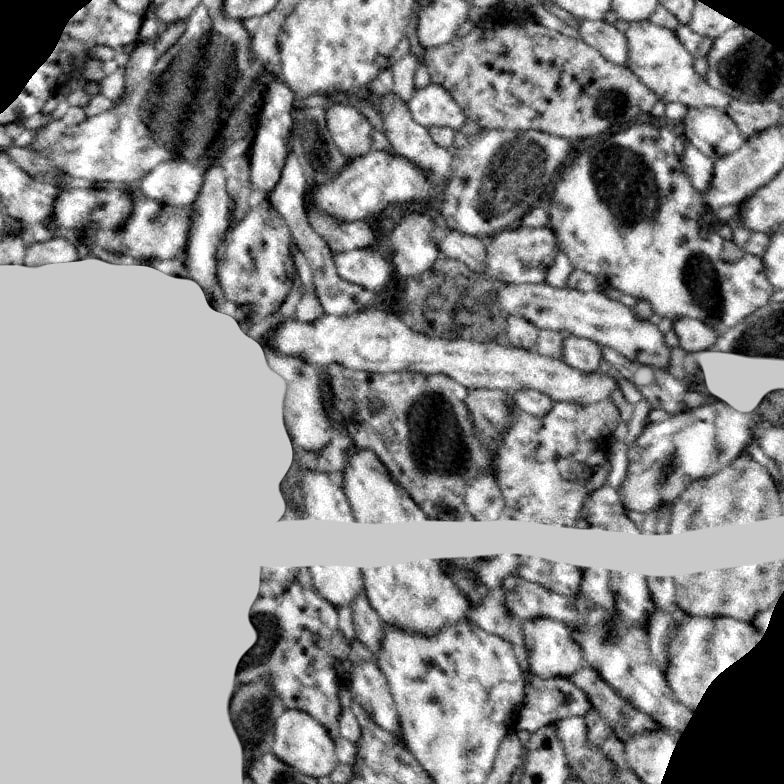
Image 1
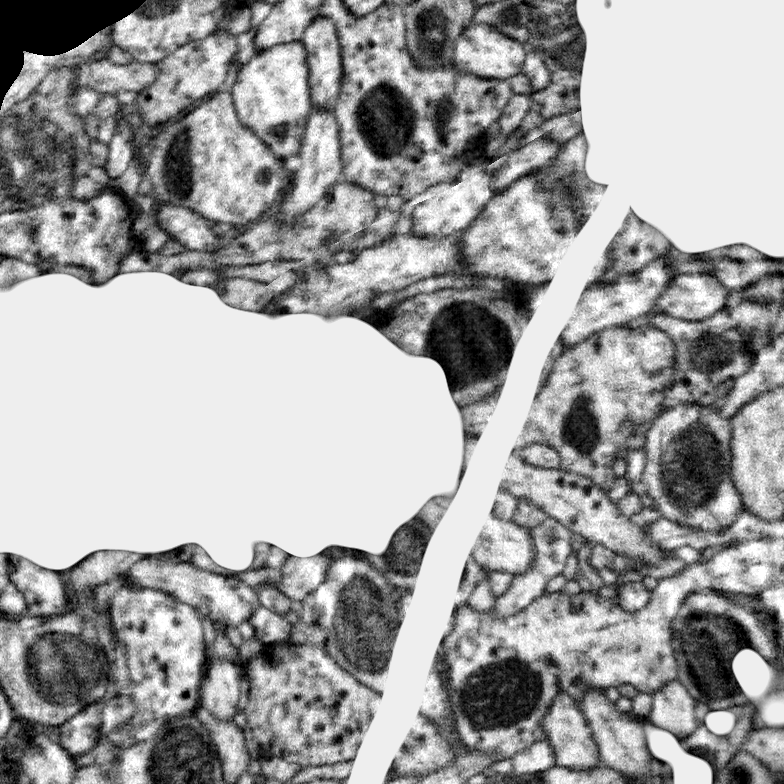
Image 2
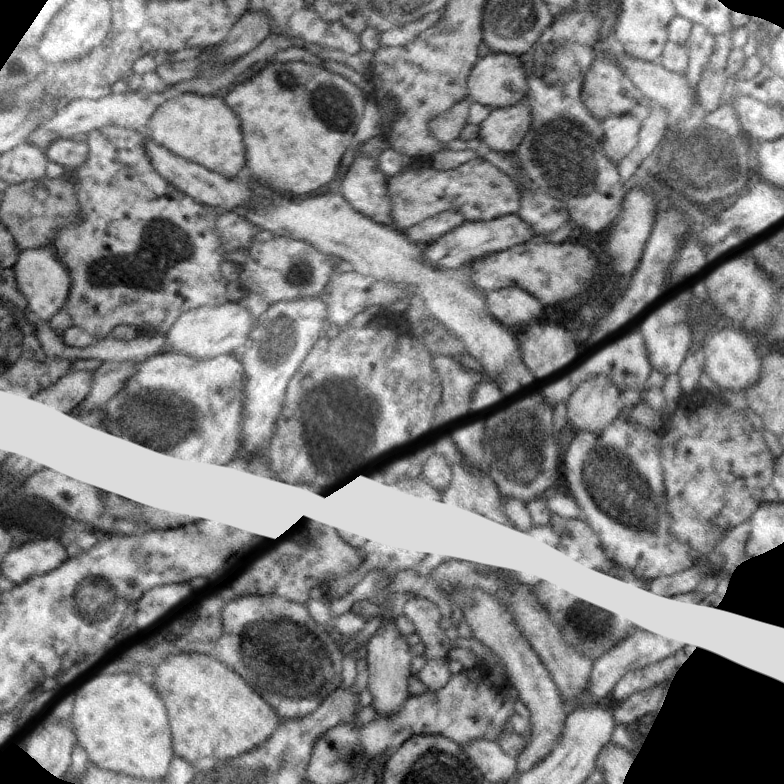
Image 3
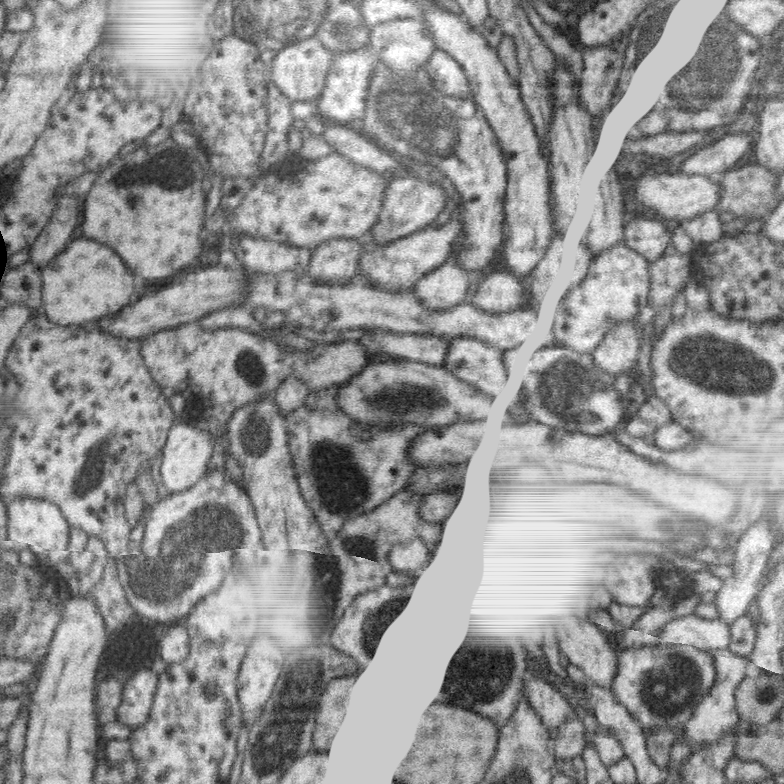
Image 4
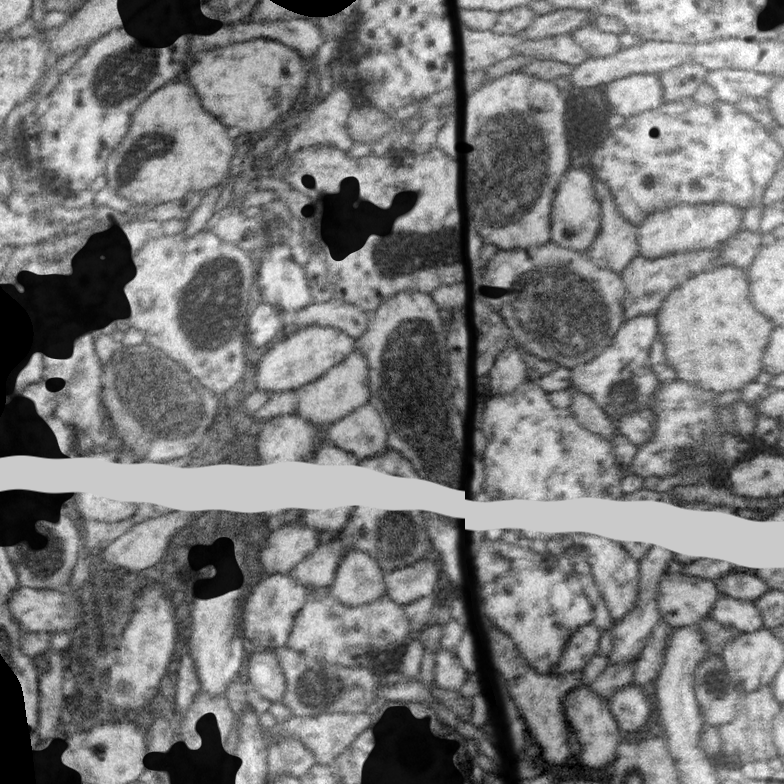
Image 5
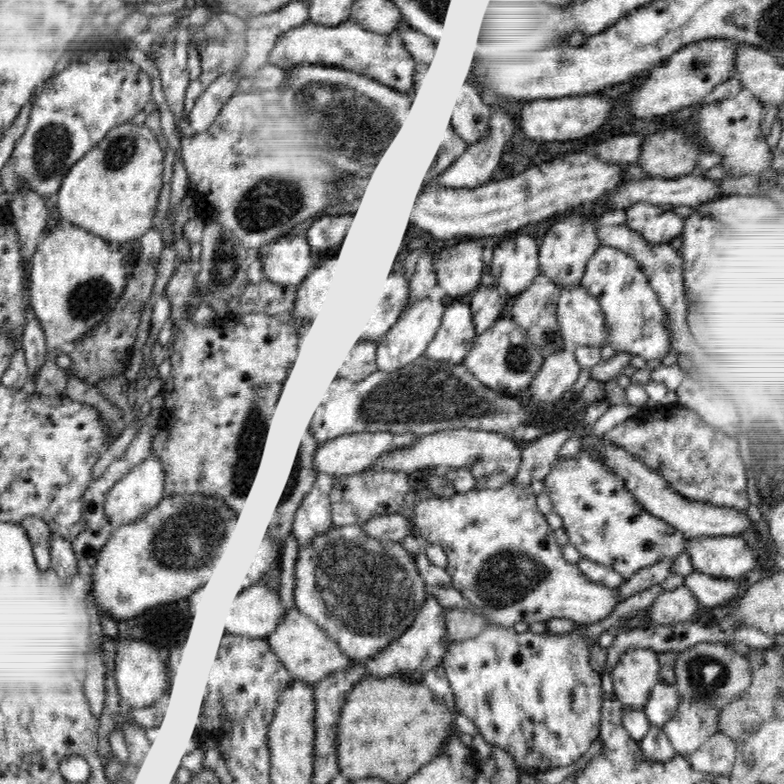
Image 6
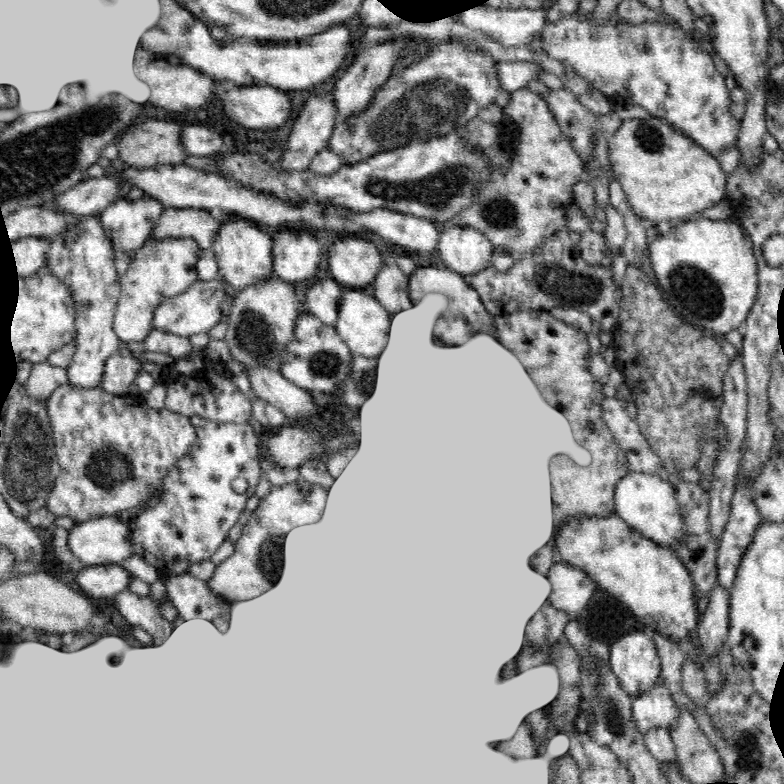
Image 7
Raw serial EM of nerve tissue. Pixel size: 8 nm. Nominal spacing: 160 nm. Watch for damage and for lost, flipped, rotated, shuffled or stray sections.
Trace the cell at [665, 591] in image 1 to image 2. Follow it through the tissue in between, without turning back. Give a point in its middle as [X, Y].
[772, 367]

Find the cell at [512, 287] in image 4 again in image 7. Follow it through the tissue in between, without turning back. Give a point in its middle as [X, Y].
[323, 299]

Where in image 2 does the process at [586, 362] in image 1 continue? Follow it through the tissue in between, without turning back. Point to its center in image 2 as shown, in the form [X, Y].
[552, 540]

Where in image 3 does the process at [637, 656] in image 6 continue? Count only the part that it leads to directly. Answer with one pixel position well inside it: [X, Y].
[388, 660]

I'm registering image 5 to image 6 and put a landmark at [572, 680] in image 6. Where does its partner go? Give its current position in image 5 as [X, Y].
[692, 495]

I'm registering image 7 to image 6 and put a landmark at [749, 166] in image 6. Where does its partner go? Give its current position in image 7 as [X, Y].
[52, 162]

